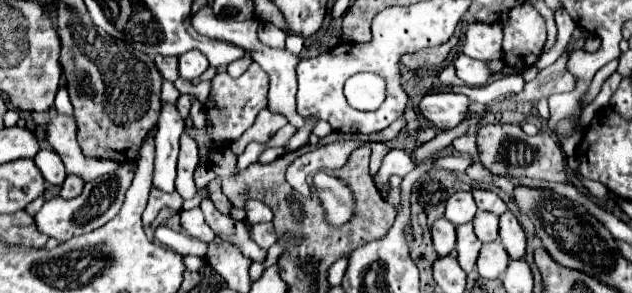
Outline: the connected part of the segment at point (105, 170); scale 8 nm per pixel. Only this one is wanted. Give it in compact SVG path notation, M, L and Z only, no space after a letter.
M51 108L47 114L49 114L49 122L47 122L45 138L49 146L61 156L69 174L77 174L87 182L117 170L119 164L113 164L113 160L97 160L97 158L87 158L81 154L81 148L75 138L77 124L73 116L61 114L57 112L57 108Z

